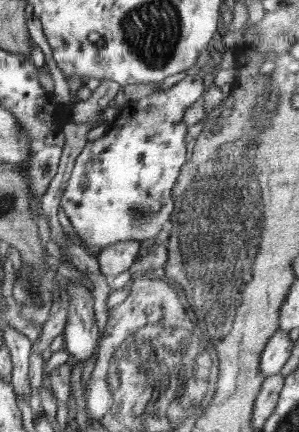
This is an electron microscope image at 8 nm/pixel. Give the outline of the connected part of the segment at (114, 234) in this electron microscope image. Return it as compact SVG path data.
M186 75L168 90L127 101L107 133L88 141L75 166L60 206L81 242L102 250L126 240L155 238L171 218L171 195L188 154L184 112L207 93L207 80Z

